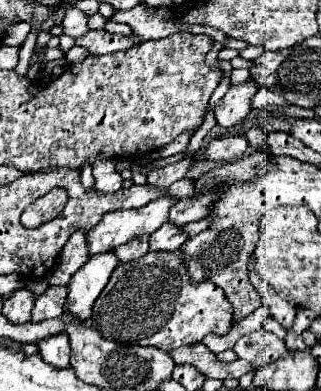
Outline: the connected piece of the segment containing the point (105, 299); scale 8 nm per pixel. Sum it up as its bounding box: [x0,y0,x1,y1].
[87,251,231,351]

